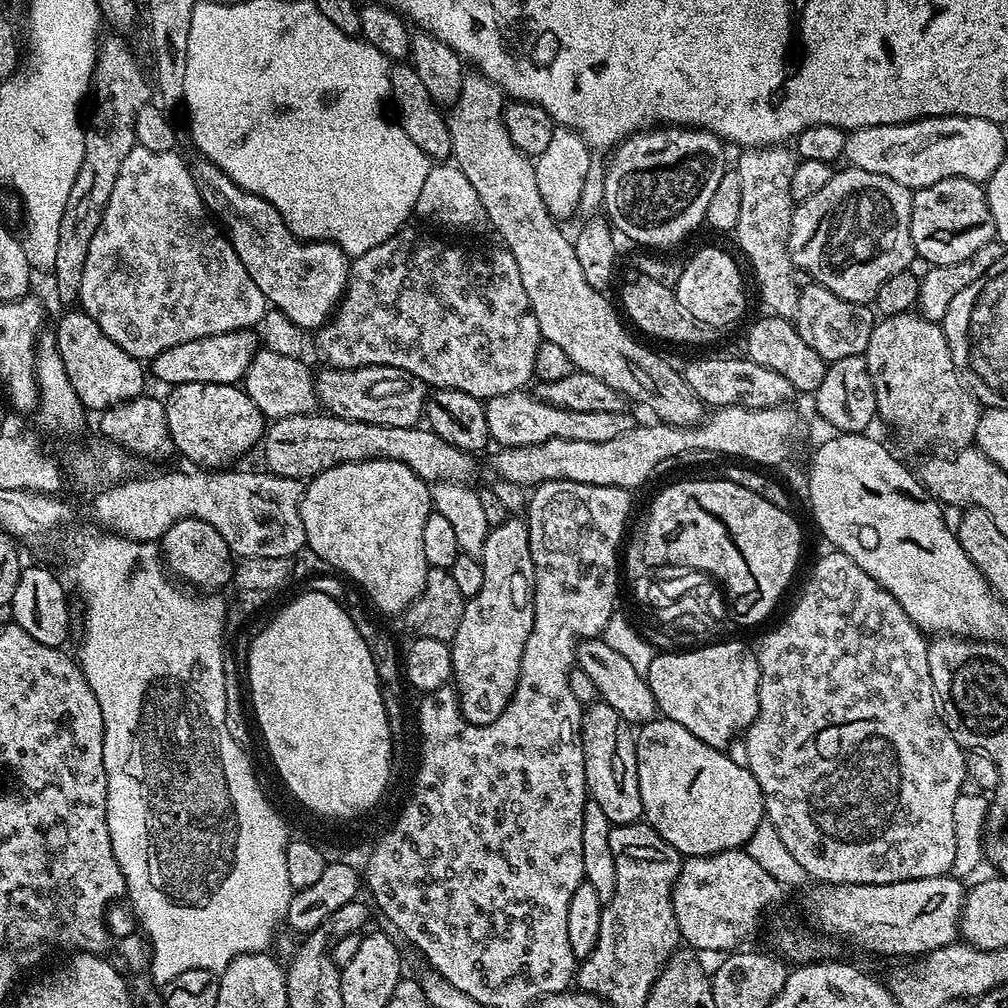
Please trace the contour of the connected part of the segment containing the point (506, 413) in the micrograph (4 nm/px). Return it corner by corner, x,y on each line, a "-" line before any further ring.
525,391
498,395
485,403
489,437
499,447
542,444
548,440
570,440
582,442
608,442
628,433
638,426
638,420
629,411
607,411
605,413
583,413
562,410
561,407
542,403
535,395

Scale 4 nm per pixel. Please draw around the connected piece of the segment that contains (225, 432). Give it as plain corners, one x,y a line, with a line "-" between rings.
177,384
166,396
164,409
173,449
204,470
220,470
243,452
259,445
266,431
266,417
243,387
234,384

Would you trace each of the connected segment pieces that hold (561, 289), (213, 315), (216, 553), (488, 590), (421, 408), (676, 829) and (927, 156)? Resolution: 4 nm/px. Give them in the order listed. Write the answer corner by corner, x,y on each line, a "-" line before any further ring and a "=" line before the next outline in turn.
468,74
462,82
456,103
451,105
449,112
452,113
447,113
446,119
452,139
454,163
462,170
462,174
466,174
466,178
470,178
474,190
478,190
483,215
496,227
496,232
500,235
499,243
507,248
514,262
518,262
518,274
522,274
522,286
526,286
526,298
530,298
532,313
534,318
538,318
541,337
555,342
565,351
573,369
594,374
594,378
602,378
606,386
614,386
614,390
621,392
629,401
637,400
638,403
645,404
656,415
653,417
657,421
679,428
696,427
705,419
706,405
698,398
698,394
694,394
694,390
690,390
683,371
676,369
675,372
658,353
643,348
635,340
637,337
626,327
614,304
612,309
611,302
607,300
609,297
594,290
594,286
590,286
590,282
582,278
582,265
578,263
578,254
574,254
573,241
564,237
564,232
560,229
563,227
552,219
542,202
542,194
538,194
535,163
529,156
522,154
518,146
510,142
510,134
506,134
505,103
506,93
499,84
495,84
488,76
=
139,146
130,150
118,170
118,178
114,182
113,190
110,191
104,213
101,214
100,225
94,231
94,236
90,241
86,266
82,273
79,307
86,314
90,314
90,318
94,318
98,322
98,326
102,326
102,334
106,334
106,338
114,338
114,342
118,342
118,346
122,346
122,350
126,350
141,362
151,361
152,357
162,354
162,350
170,350
182,342
194,342
194,338
206,338
210,334
222,334
223,332
236,332
240,328
255,329
263,321
266,311
266,301
262,290
258,290
258,286
254,286
254,278
250,278
250,274
246,274
246,266
242,266
227,235
217,228
213,217
205,208
202,198
198,194
198,186
194,186
191,167
186,160
184,164
183,158
178,153
179,151
176,150
154,153
152,150
146,150
=
193,516
174,522
174,526
160,537
158,544
167,571
185,585
197,584
200,590
220,590
224,583
228,584
233,579
234,553
210,522
202,522
=
507,518
501,524
493,527
486,538
486,546
482,553
484,566
484,577
482,578
482,590
478,594
467,597
464,609
462,610
462,622
458,622
458,634
450,641
452,650
452,680
456,689
456,698
460,705
460,712
464,715
469,724
489,724
494,722
506,710
510,698
516,689
516,683
520,677
520,663
522,662
522,650
526,650
526,638
530,638
530,630
534,626
534,602
536,601
536,563
532,560
532,551
528,541
528,525
523,519
=
324,366
314,376
316,394
331,415
354,422
370,422
382,426
417,427
426,412
429,385
398,368
334,368
=
653,718
643,725
635,733
636,742
636,765
638,766
638,790
642,794
642,806
644,807
643,819
652,825
652,828
660,835
660,837
669,844
671,848
676,849
681,857
689,856
712,856
715,852
728,852
731,848
743,849
747,845
749,838
754,834
754,830
758,830
758,826
765,823
766,813
764,811
764,795
758,786
758,782
754,778
754,774
743,763
740,764
736,760
731,760
727,755
727,751
711,748
706,742
702,742
698,738
694,738
694,734
690,734
690,730
686,730
686,726
678,726
678,722
673,720
665,720
663,718
=
926,116
909,124
854,128
847,133
843,159
851,167
882,174
909,190
934,186
946,178
987,182
1006,158
1004,131
986,118
969,116

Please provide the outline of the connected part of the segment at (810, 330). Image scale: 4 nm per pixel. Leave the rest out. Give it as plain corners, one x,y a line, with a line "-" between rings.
814,282
800,289
794,323
798,334
802,334
802,342
806,342
806,346
810,346
810,350
817,352
825,362
831,362
838,358
863,356
870,342
874,312
868,304
838,298
834,290
826,290
826,286

